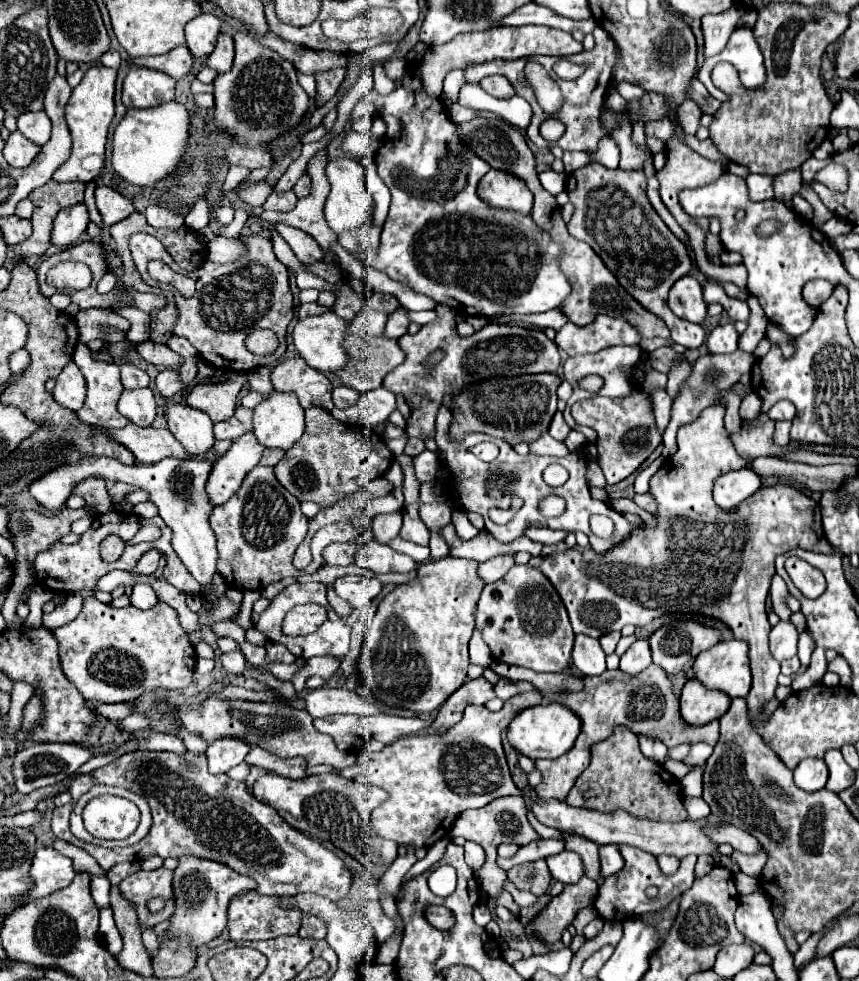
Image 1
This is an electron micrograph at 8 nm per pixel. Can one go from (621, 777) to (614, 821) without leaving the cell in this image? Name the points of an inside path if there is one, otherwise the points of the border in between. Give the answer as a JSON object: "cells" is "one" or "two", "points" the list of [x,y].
{"cells":"two","points":[[566,801],[572,807],[601,812],[624,810],[634,817],[648,818],[659,822],[680,822],[689,819]]}

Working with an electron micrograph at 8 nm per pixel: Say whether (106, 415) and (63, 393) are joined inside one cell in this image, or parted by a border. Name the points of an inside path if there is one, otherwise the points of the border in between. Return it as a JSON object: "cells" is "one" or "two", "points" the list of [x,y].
{"cells":"two","points":[[73,362],[80,368],[87,385],[84,406],[76,412]]}

